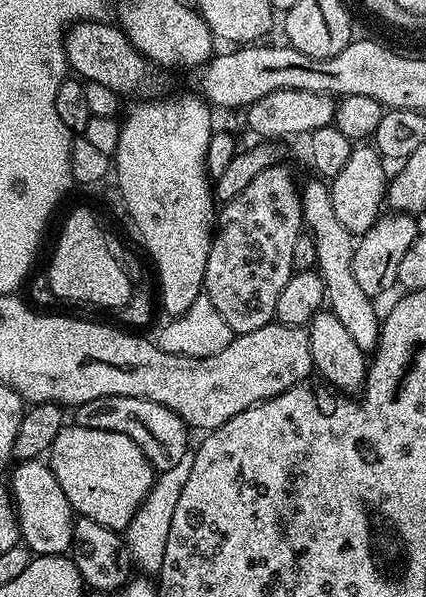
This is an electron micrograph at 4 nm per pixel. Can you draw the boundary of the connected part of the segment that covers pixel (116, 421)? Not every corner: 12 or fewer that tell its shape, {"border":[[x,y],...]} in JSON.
{"border":[[97,397],[81,427],[125,433],[156,472],[189,453],[189,428],[165,405]]}

